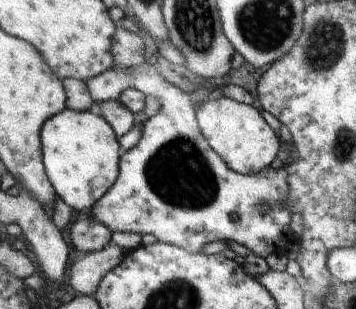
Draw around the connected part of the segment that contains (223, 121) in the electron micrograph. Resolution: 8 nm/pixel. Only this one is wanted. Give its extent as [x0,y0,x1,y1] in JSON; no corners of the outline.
[196,97,280,175]

